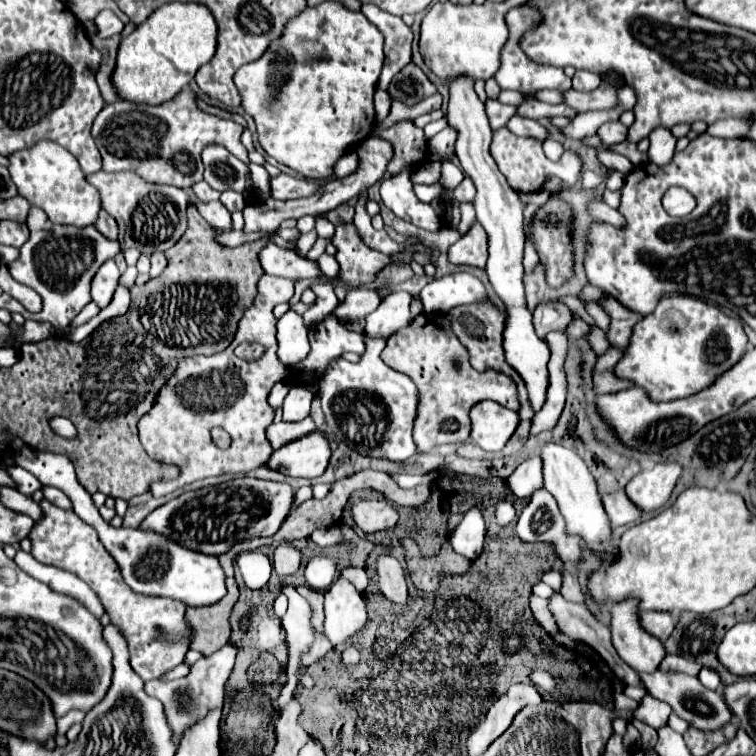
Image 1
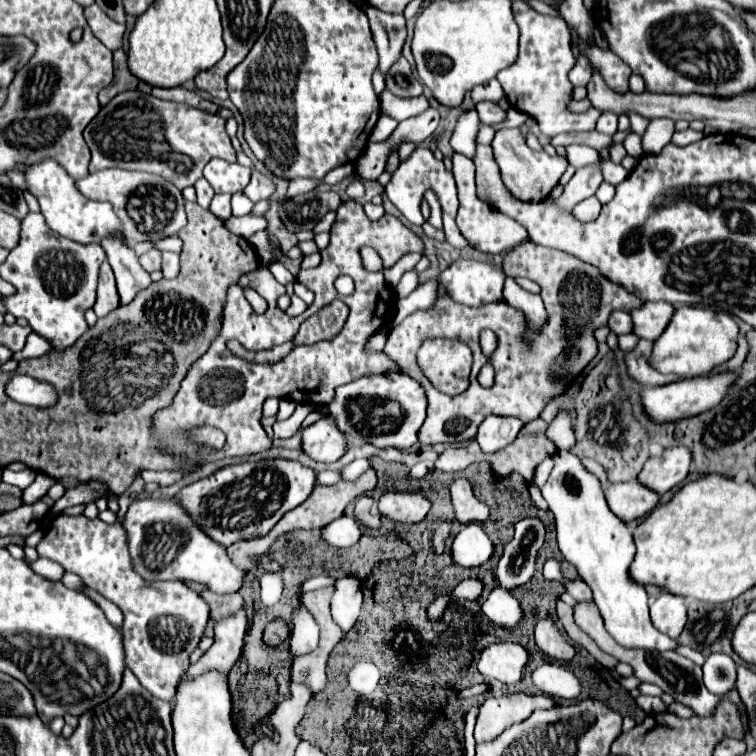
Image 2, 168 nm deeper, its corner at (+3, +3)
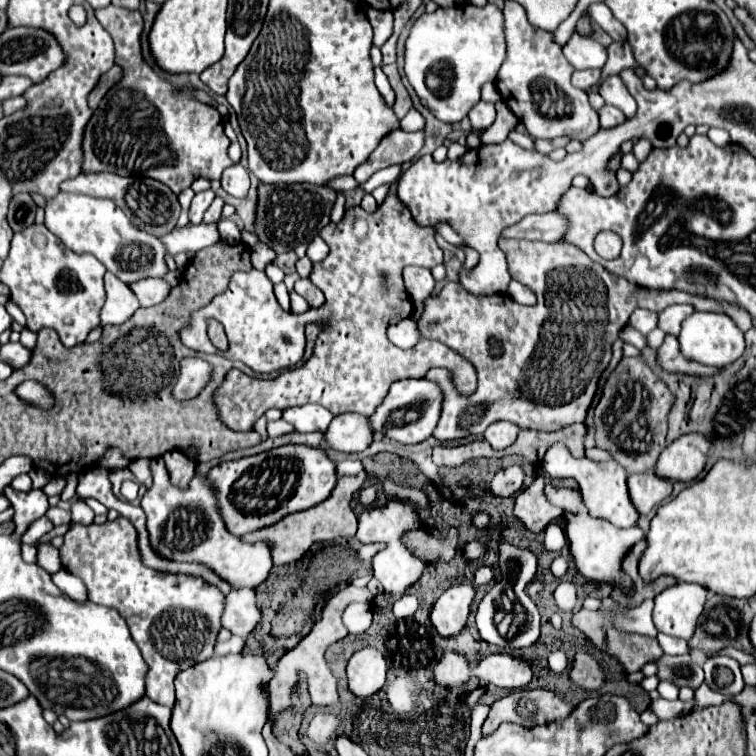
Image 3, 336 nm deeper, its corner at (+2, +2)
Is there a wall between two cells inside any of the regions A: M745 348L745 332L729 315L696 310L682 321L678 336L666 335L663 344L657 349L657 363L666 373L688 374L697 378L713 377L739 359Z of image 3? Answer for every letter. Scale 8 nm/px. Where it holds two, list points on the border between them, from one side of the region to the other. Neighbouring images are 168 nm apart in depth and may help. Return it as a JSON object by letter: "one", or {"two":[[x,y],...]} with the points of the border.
{"A":{"two":[[676,336],[679,352],[685,358],[721,368]]}}

